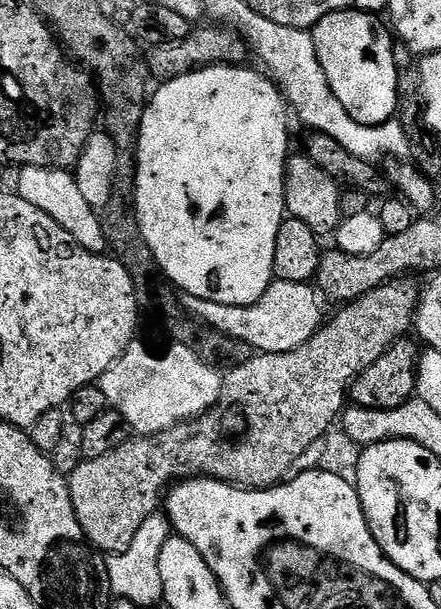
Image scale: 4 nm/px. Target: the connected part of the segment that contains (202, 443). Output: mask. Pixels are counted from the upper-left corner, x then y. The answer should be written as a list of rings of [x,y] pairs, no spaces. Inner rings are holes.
[[[402,277],[392,279],[391,282],[385,283],[381,287],[376,287],[374,291],[369,291],[363,297],[354,299],[352,303],[346,303],[340,308],[341,311],[333,320],[326,322],[318,331],[312,335],[307,341],[303,341],[303,345],[299,345],[299,349],[291,349],[287,353],[260,353],[254,354],[251,361],[247,361],[238,367],[230,367],[224,372],[221,380],[221,392],[217,398],[217,403],[209,411],[204,411],[195,419],[189,419],[186,423],[176,423],[171,429],[160,431],[154,435],[137,435],[130,437],[126,443],[119,445],[119,449],[115,449],[110,455],[103,457],[95,457],[94,459],[86,459],[67,477],[69,481],[69,493],[71,495],[71,505],[75,509],[75,517],[79,521],[79,525],[83,529],[86,540],[92,543],[94,548],[101,553],[118,553],[125,551],[129,545],[135,540],[135,533],[143,524],[147,517],[159,511],[163,503],[163,496],[168,492],[170,486],[182,479],[218,479],[224,483],[231,483],[234,487],[247,487],[256,489],[259,487],[276,487],[294,470],[293,466],[308,453],[309,450],[316,448],[318,444],[325,438],[329,427],[334,426],[338,422],[339,416],[344,412],[347,406],[347,396],[350,387],[353,386],[353,380],[359,377],[359,373],[363,373],[363,369],[367,369],[371,365],[375,365],[375,361],[379,361],[379,357],[383,357],[383,353],[399,339],[406,338],[405,331],[414,326],[415,312],[417,309],[417,300],[419,298],[419,287],[412,283],[412,278]]]

